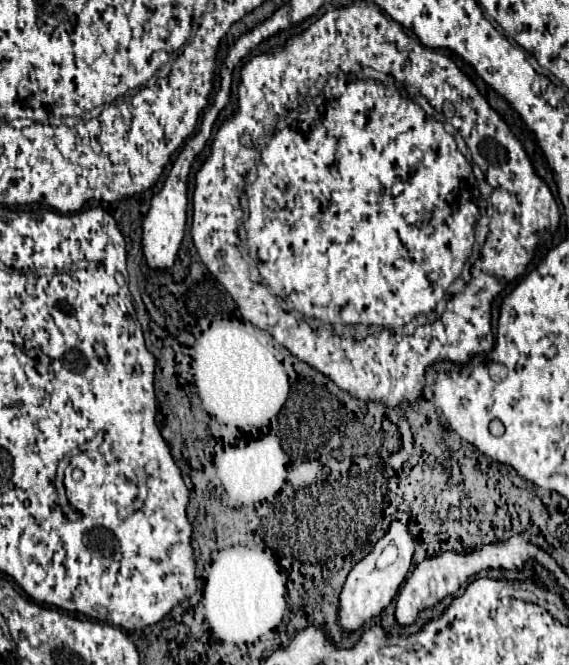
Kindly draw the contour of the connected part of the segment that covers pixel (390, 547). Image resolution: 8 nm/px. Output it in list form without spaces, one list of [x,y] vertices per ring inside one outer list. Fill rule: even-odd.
[[[393,521],[387,535],[377,541],[375,549],[363,557],[349,573],[343,591],[339,595],[339,609],[337,609],[337,625],[349,633],[363,627],[373,617],[379,617],[393,597],[399,591],[399,585],[405,581],[411,561],[413,561],[415,541],[409,535],[407,527],[401,521]]]

